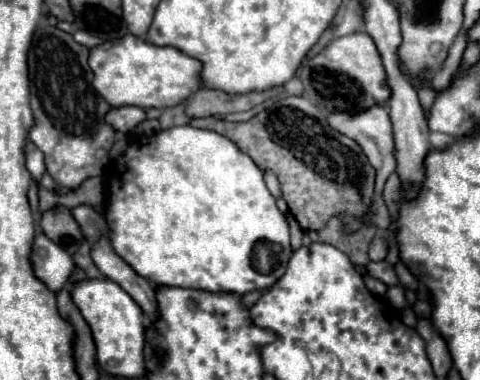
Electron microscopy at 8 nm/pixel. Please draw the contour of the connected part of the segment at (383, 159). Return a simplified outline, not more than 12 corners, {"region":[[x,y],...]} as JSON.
{"region":[[323,110],[331,128],[355,140],[377,170],[375,226],[387,226],[381,198],[395,170],[389,112]]}

